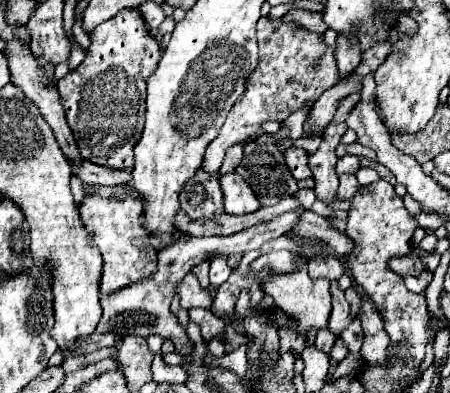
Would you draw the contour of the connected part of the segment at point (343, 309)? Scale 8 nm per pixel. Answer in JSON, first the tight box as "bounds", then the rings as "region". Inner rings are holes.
{"bounds":[328,284,352,334],"region":[[[336,284],[330,286],[330,292],[332,292],[332,312],[330,312],[328,328],[334,334],[340,334],[352,322],[352,318],[350,318],[350,304],[344,298],[344,292]]]}

